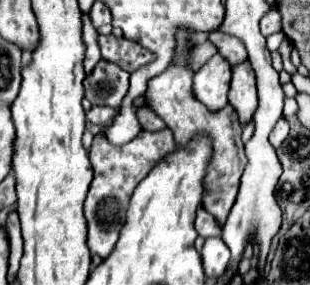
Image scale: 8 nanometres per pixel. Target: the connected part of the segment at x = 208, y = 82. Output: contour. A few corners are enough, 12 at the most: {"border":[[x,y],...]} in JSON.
{"border":[[215,54],[193,76],[193,94],[209,110],[227,104],[231,64]]}

